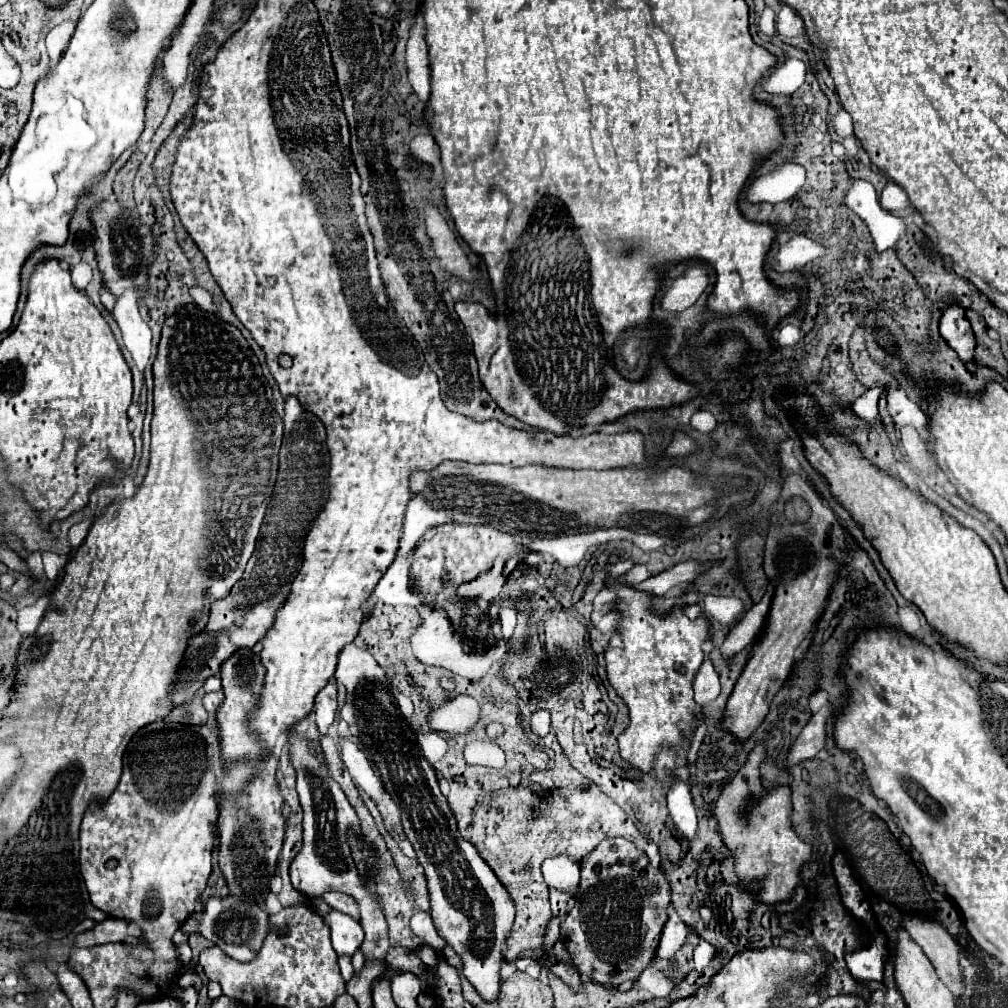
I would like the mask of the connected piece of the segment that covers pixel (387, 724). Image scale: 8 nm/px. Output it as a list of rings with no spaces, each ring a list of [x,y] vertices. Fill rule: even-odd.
[[[383,682],[361,684],[355,690],[355,712],[359,716],[359,740],[369,758],[375,762],[385,790],[403,812],[403,832],[413,844],[419,864],[425,868],[431,918],[437,934],[459,954],[463,962],[459,970],[473,984],[479,996],[485,1002],[493,1002],[499,994],[499,970],[505,962],[503,952],[515,918],[513,900],[493,870],[483,862],[475,846],[459,836],[455,816],[447,798],[439,790],[437,776],[417,744],[415,730],[399,712],[389,686]]]

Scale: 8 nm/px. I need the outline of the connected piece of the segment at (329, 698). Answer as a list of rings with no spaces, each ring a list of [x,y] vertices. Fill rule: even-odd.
[[[331,678],[329,684],[315,696],[315,720],[321,736],[333,724],[335,714],[337,714],[337,684],[335,678]]]

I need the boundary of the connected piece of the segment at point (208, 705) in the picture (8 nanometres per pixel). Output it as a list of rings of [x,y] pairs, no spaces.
[[[211,692],[211,694],[205,694],[205,696],[203,696],[203,706],[205,706],[205,710],[209,712],[211,720],[213,720],[213,716],[217,714],[217,710],[219,710],[219,706],[221,706],[221,700],[223,700],[223,692]]]

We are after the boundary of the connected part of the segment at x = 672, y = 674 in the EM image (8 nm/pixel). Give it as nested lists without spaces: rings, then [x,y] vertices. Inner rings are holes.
[[[611,574],[605,580],[605,588],[615,592],[615,610],[619,612],[617,634],[623,640],[621,648],[605,648],[607,678],[629,710],[629,726],[617,736],[621,758],[643,774],[651,774],[657,756],[663,750],[669,750],[677,758],[673,774],[681,768],[691,772],[693,764],[689,768],[687,756],[703,720],[697,712],[697,702],[693,700],[693,680],[705,660],[703,644],[711,638],[711,626],[703,614],[689,620],[685,616],[685,610],[689,608],[687,602],[675,604],[665,614],[655,612],[655,596],[633,588]]]

